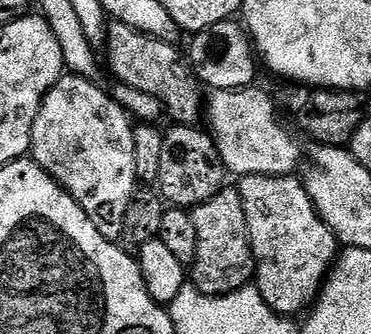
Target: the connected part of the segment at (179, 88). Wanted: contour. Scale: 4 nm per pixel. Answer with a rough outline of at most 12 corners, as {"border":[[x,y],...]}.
{"border":[[107,26],[116,81],[159,100],[177,124],[203,114],[203,93],[171,42]]}

